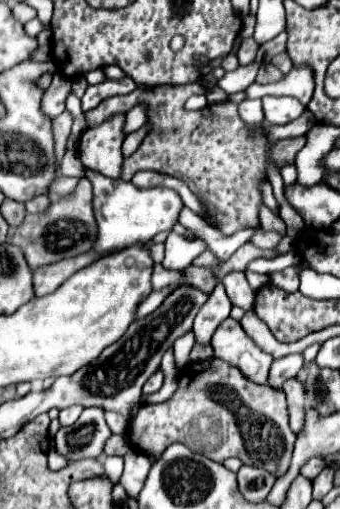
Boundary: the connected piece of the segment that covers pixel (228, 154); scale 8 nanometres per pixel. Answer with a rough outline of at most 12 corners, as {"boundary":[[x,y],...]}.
{"boundary":[[189,85],[109,97],[93,127],[145,103],[153,131],[123,159],[181,179],[223,235],[259,225],[263,127],[237,103],[185,111]]}

